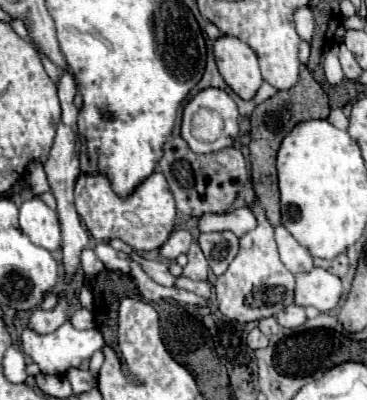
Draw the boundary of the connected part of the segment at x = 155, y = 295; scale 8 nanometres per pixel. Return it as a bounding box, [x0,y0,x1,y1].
[130,263,206,305]

